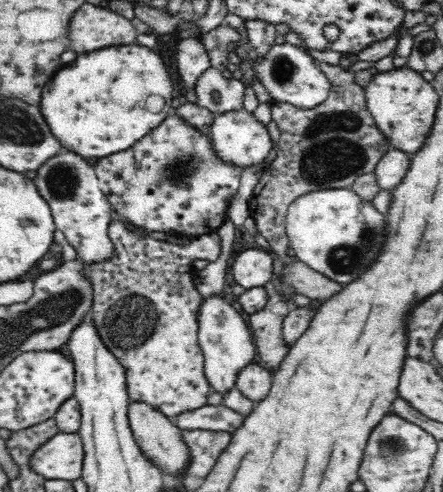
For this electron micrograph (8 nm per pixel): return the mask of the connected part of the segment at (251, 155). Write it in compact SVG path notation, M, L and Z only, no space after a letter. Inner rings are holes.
M245 108L215 115L208 135L213 142L215 152L224 161L233 163L242 169L265 162L273 149L273 138L269 134L268 126L265 126L253 112L249 112Z

